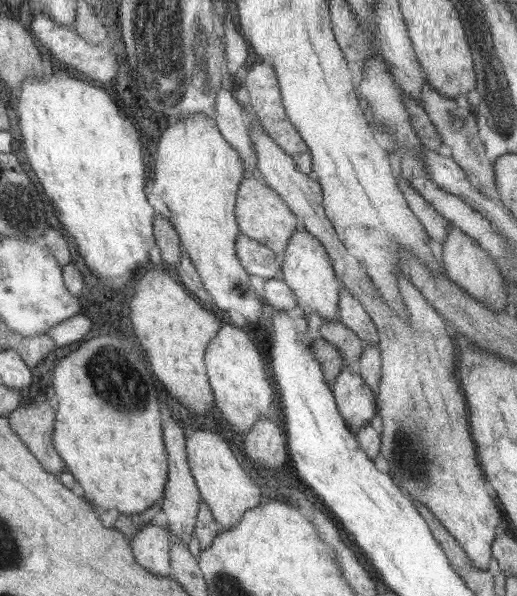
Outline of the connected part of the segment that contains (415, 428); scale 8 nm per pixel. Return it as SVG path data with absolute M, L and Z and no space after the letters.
M247 109L247 113L249 113L249 127L253 131L253 143L255 143L255 151L257 151L257 159L259 159L257 161L259 173L265 177L267 185L271 189L275 189L287 201L287 205L297 213L297 217L301 217L305 221L305 229L323 243L323 247L329 253L329 259L333 263L335 275L343 281L345 289L363 305L363 309L367 311L367 315L371 317L371 321L377 327L377 335L379 335L377 343L379 343L379 353L381 353L381 377L379 377L379 387L377 387L377 405L379 405L379 417L381 417L381 425L383 425L379 453L389 463L387 475L393 477L395 485L399 485L399 489L403 489L403 493L407 493L409 499L423 503L435 515L435 519L453 535L453 539L457 539L457 543L461 545L465 555L473 561L473 565L479 571L487 571L489 569L487 563L493 555L491 541L495 539L495 529L501 523L501 511L495 507L489 491L483 487L483 473L475 461L477 447L475 447L471 427L469 427L467 399L459 391L461 383L457 383L457 377L455 377L457 375L455 349L453 349L451 337L447 335L449 329L445 329L445 325L443 325L445 321L441 321L441 317L431 309L431 305L419 293L419 289L407 281L407 273L403 269L399 271L399 291L401 291L403 303L407 307L407 315L395 313L383 301L381 293L373 285L373 279L367 275L365 267L347 251L345 243L335 233L333 223L325 215L321 185L317 181L311 181L311 177L307 173L299 171L299 163L295 163L293 157L287 155L285 149L265 131L265 127L257 119L255 111Z

